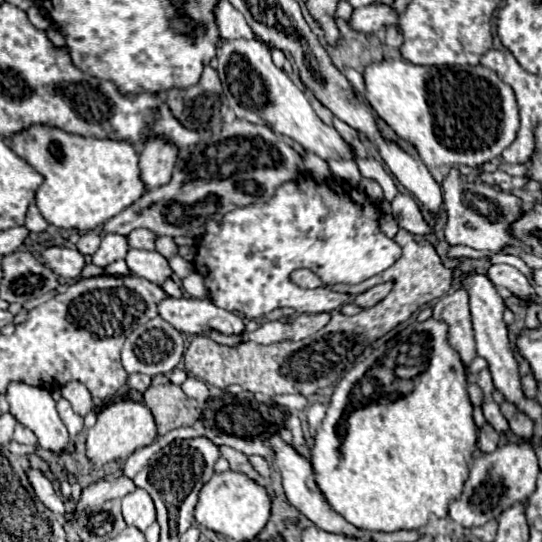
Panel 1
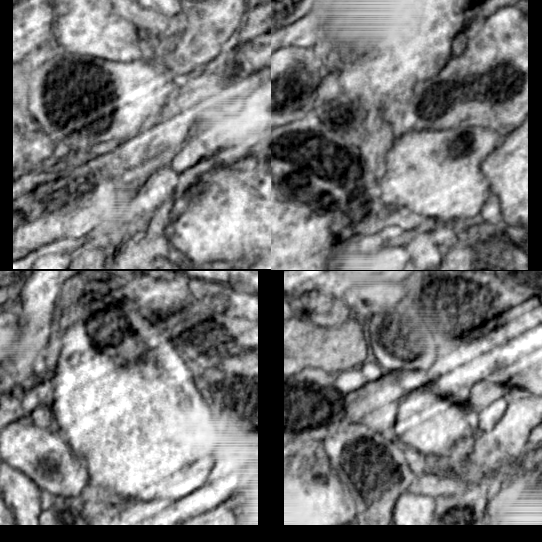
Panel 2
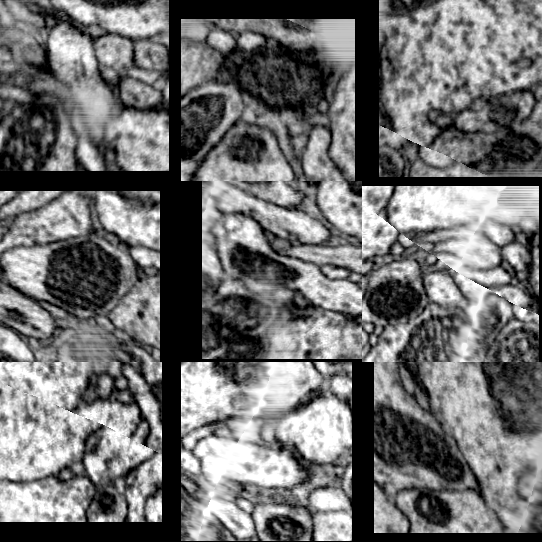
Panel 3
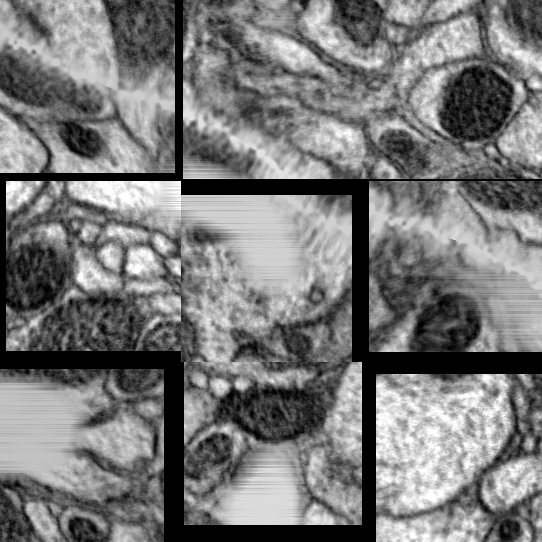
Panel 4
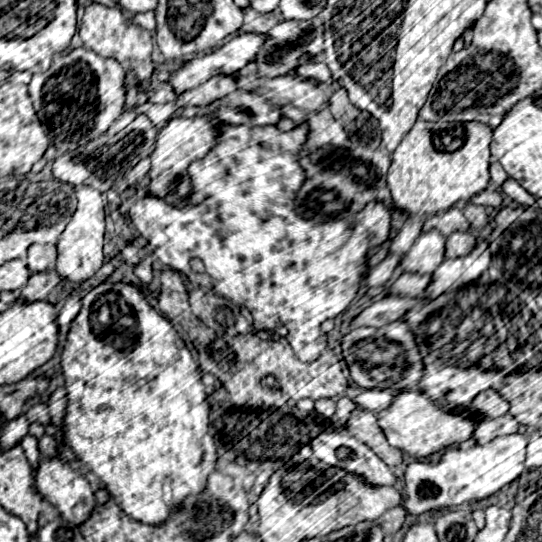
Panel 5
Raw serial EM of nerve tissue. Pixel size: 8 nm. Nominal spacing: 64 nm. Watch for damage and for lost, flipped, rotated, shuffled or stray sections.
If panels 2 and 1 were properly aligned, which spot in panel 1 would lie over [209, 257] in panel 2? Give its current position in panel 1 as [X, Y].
[350, 279]

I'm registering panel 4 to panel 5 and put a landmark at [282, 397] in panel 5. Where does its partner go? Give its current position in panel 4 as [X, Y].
[259, 379]

